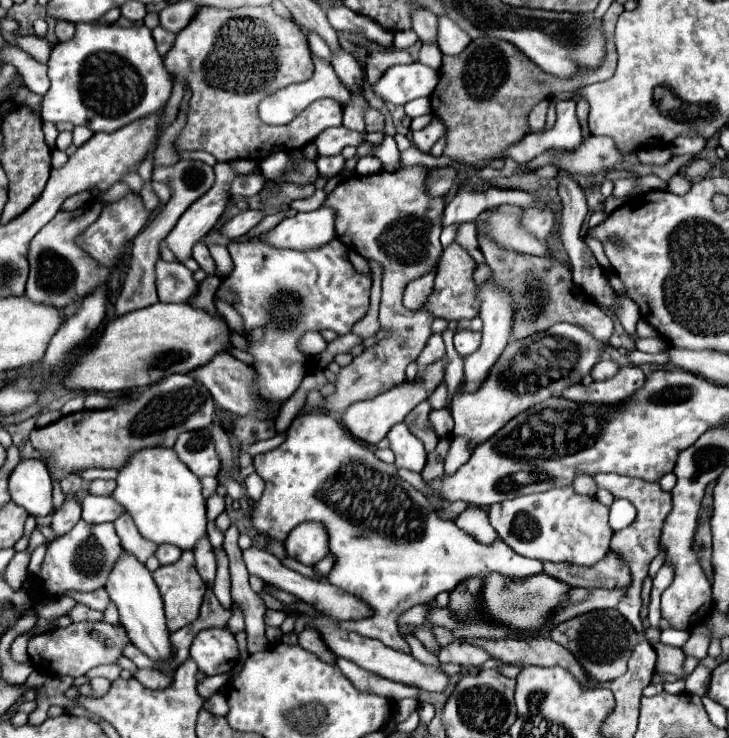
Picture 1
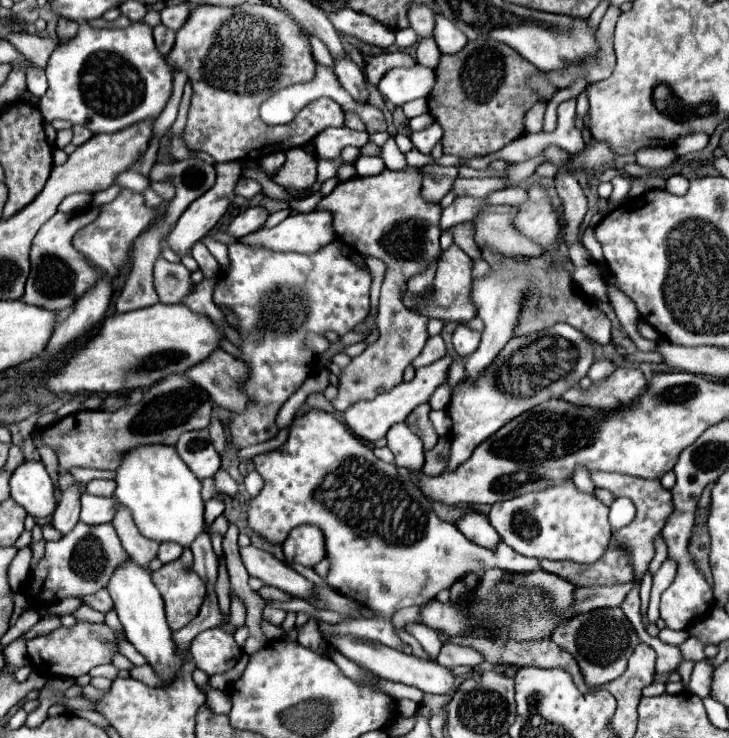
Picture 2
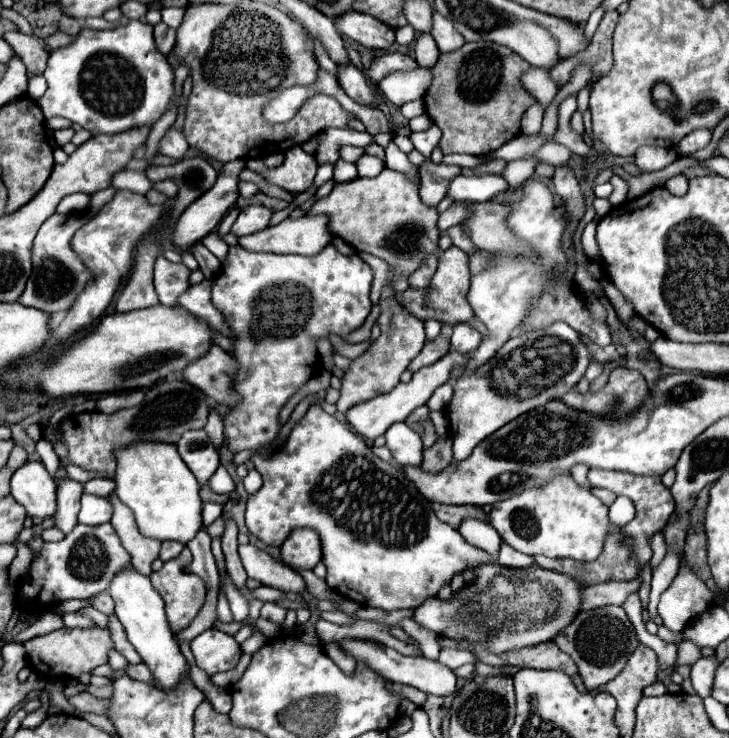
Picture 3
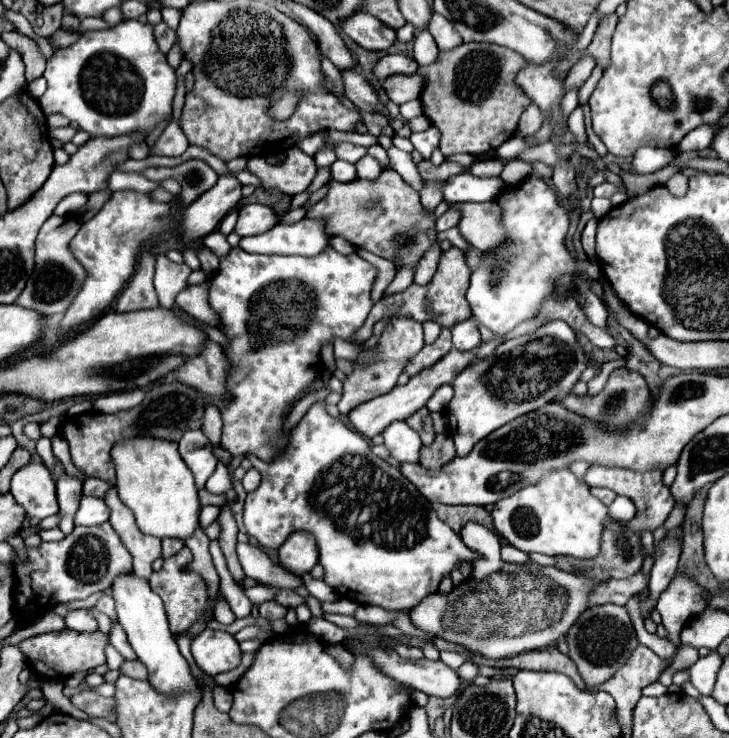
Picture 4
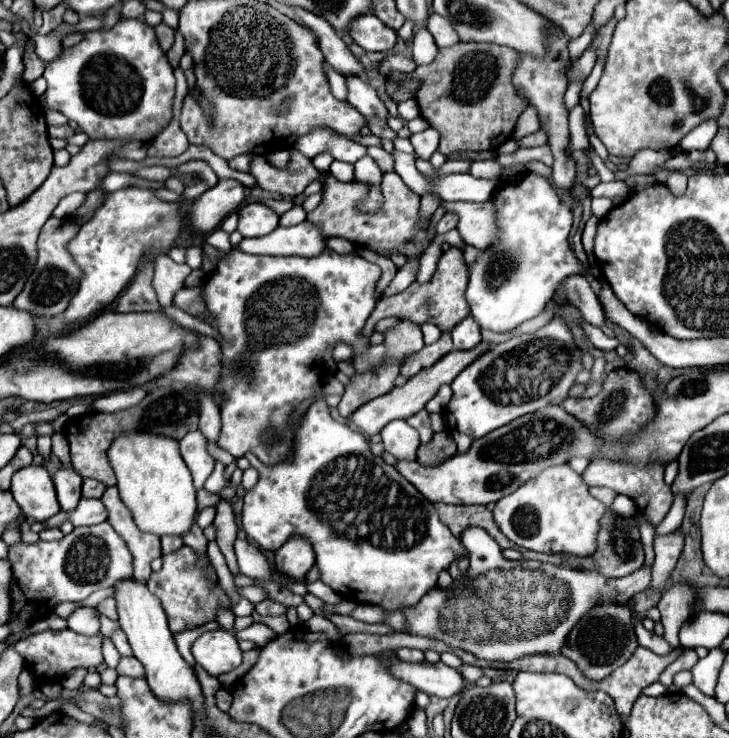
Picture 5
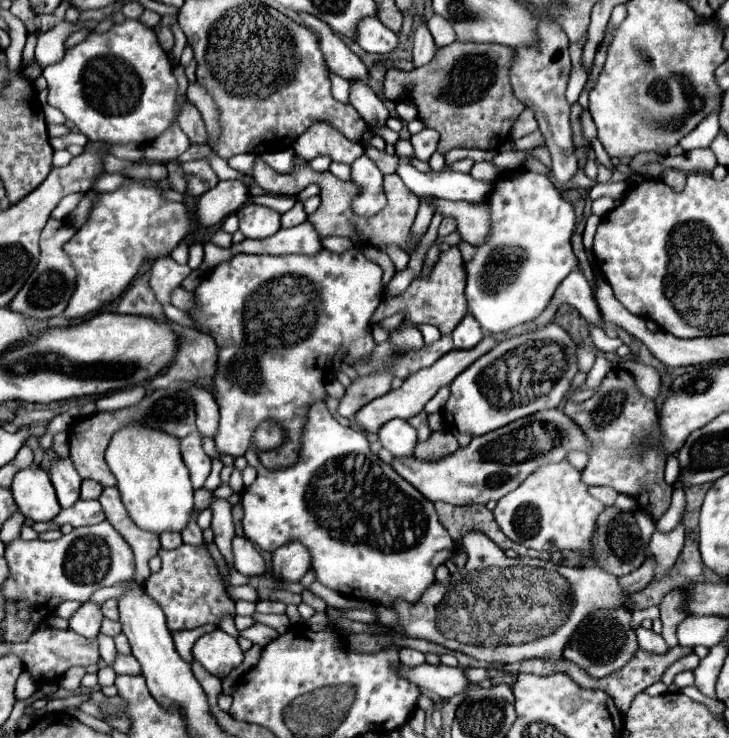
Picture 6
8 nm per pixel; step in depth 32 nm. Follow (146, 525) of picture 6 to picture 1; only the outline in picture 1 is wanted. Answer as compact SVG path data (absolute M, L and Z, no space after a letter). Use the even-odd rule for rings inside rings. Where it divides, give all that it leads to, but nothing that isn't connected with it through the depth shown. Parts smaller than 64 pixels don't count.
M142 448L138 452L134 452L124 468L120 468L118 478L116 478L118 486L112 492L112 498L122 504L130 516L134 518L134 524L138 528L138 532L148 538L154 544L176 544L182 550L192 550L196 540L200 540L202 536L206 536L206 500L202 498L202 484L200 480L188 470L188 466L184 462L180 462L180 458L176 456L176 452L172 452L172 448Z

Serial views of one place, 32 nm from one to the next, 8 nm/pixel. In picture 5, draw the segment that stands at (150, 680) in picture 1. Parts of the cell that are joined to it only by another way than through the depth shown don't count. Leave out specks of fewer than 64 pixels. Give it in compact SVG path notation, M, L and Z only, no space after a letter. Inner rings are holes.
M122 656L118 666L116 666L116 672L118 674L126 674L126 676L138 676L142 678L144 676L144 666L134 658L134 656Z

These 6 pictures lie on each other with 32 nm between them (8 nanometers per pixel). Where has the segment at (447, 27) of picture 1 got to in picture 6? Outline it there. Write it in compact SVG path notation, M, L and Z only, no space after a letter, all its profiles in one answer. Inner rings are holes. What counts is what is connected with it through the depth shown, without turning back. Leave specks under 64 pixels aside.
M434 14L426 24L428 24L428 30L430 30L430 34L432 34L438 48L448 46L448 44L452 44L456 40L456 34L452 32L452 26L442 16Z

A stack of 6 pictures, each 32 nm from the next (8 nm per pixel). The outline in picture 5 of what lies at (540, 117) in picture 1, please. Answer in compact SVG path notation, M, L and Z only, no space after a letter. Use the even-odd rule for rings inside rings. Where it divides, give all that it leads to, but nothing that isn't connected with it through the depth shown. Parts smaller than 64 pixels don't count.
M528 106L528 108L520 114L520 118L518 118L518 122L516 122L516 126L514 126L514 132L512 132L512 138L514 138L514 140L520 140L520 138L536 132L538 128L540 128L540 124L538 124L536 110L534 110L532 106Z

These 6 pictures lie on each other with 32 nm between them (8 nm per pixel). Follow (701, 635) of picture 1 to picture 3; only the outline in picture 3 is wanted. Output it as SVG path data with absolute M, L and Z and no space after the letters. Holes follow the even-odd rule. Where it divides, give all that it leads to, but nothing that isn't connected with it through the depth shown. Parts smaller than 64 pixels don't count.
M680 642L678 644L678 660L676 660L676 666L682 666L682 664L694 664L700 656L700 648L692 642Z

